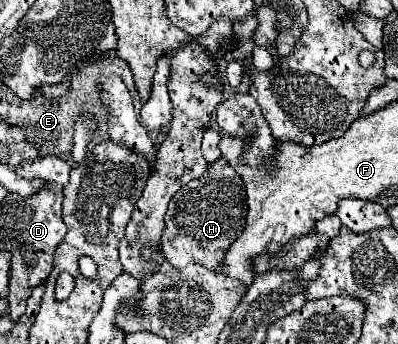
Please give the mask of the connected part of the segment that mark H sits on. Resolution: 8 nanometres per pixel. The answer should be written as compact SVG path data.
M221 157L217 163L209 165L201 177L183 185L169 201L161 243L165 259L177 269L191 263L199 263L207 269L219 269L225 249L229 249L243 231L245 215L245 183Z

